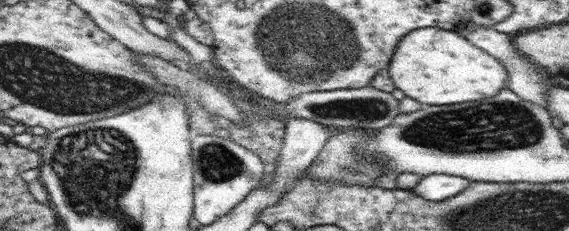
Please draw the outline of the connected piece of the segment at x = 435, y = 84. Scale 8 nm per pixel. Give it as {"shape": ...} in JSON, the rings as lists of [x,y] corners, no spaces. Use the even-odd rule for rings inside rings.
{"shape":[[[437,27],[414,30],[396,48],[389,64],[393,84],[406,96],[422,104],[460,104],[496,96],[504,89],[507,70],[494,56],[470,44],[459,32]]]}

